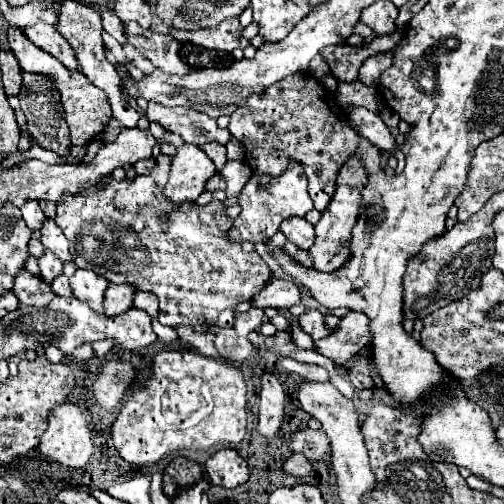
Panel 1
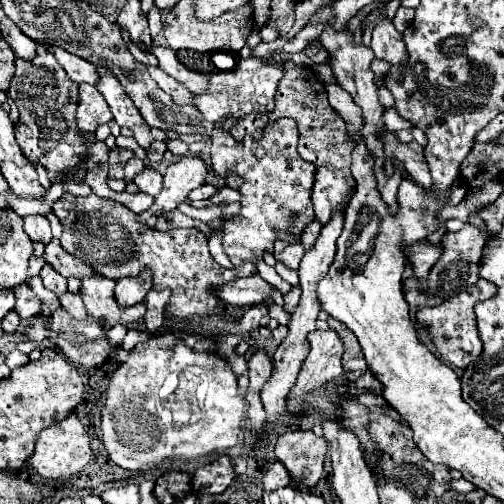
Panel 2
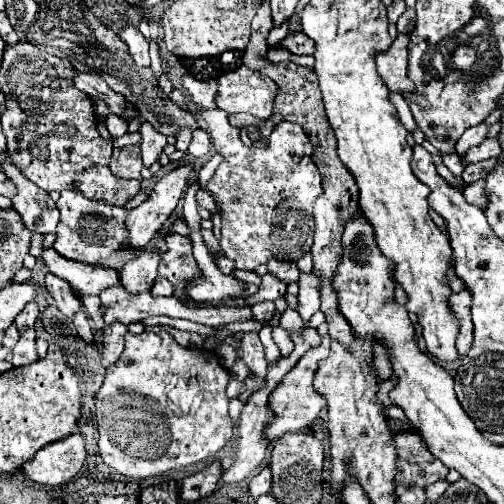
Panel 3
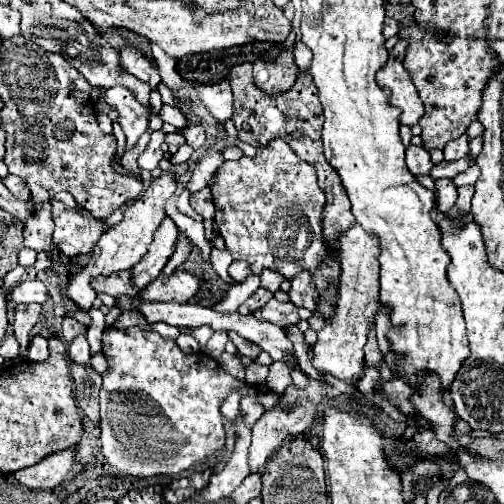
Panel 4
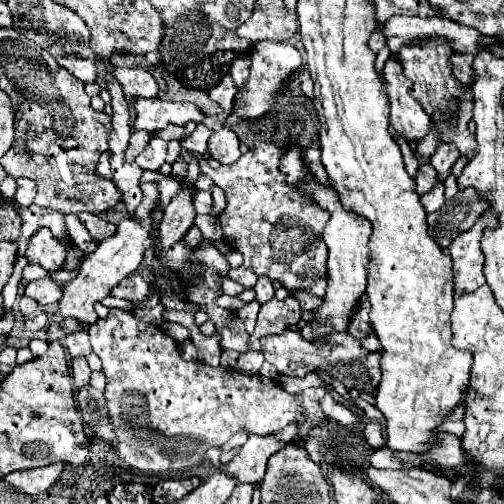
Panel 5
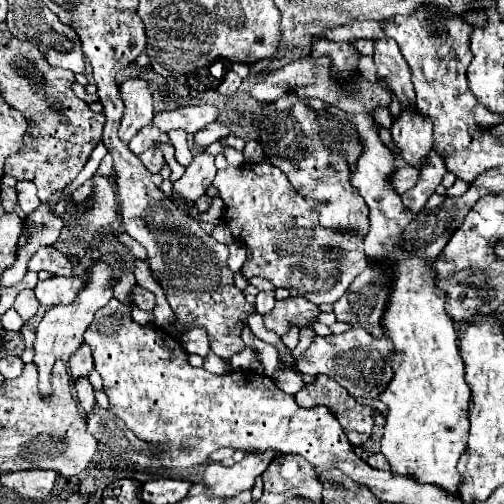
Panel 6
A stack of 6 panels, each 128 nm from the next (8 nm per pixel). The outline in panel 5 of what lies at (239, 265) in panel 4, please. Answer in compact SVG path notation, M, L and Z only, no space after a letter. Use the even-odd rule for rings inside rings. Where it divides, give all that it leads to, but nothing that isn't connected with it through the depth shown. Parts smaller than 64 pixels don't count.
M246 266L230 268L230 270L228 270L228 276L230 276L232 280L236 280L238 284L242 284L244 288L252 288L252 286L256 284L256 280L258 280L258 276L254 274L254 270L252 270L252 268L246 268Z

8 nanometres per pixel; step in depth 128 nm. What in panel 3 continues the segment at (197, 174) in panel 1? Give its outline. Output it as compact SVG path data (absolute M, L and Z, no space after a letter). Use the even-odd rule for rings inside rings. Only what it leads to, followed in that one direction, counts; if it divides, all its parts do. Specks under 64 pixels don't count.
M188 164L170 170L154 186L148 200L128 212L126 226L130 232L128 244L132 248L138 250L138 248L144 248L150 244L150 240L160 230L160 226L164 226L164 222L176 210L184 190L192 178L192 172L194 172L194 168Z

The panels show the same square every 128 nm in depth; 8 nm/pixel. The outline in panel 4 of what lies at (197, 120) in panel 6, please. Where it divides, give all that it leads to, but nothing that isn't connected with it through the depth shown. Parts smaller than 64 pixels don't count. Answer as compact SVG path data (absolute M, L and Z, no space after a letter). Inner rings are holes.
M94 86L90 96L94 102L98 102L102 98L110 108L116 110L118 124L122 126L122 130L126 134L126 152L132 150L134 144L138 142L138 138L148 128L150 110L146 110L140 102L136 102L132 92L124 86L112 86L112 88Z

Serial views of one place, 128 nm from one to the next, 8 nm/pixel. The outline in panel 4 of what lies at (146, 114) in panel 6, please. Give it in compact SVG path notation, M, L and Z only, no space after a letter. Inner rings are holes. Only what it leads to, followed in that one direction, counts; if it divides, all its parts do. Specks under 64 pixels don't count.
M136 44L124 46L120 54L122 54L122 66L124 66L124 70L128 74L134 74L140 80L148 80L150 78L150 62L148 62L144 52Z

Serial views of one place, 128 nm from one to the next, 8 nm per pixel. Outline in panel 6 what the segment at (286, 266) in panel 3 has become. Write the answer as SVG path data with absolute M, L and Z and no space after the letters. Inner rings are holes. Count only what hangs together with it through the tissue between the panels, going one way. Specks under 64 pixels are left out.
M258 292L258 296L256 296L256 310L260 314L266 314L268 310L274 308L274 302L276 302L274 292Z

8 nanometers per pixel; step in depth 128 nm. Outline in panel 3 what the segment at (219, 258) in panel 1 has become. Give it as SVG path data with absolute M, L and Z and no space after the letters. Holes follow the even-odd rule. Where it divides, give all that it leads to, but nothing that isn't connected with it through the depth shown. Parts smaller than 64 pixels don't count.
M64 190L56 201L60 212L60 220L56 229L58 234L53 247L56 252L70 260L78 260L84 264L98 266L98 262L110 256L110 242L126 242L128 230L124 224L124 208L114 206L110 202L88 200L80 190ZM166 234L164 238L166 250L162 252L158 274L170 280L172 286L184 288L188 282L202 276L202 270L192 254L192 240L180 234Z

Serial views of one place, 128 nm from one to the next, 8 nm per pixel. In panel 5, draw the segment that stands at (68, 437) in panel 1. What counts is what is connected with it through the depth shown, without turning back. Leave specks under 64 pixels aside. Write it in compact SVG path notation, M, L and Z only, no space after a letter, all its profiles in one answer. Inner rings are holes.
M56 462L56 464L48 464L48 466L42 466L42 468L34 468L34 470L12 472L4 480L6 482L10 480L10 484L14 488L18 488L20 492L24 492L24 494L36 496L36 494L46 492L60 478L62 470L64 470L64 464Z

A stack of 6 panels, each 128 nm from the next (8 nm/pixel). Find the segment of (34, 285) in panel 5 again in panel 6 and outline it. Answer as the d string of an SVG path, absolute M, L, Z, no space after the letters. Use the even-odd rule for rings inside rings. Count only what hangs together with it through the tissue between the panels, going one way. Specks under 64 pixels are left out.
M52 276L48 280L38 280L34 294L36 294L38 302L48 308L56 306L60 302L71 304L76 299L78 290L82 289L82 284L84 284L84 280L76 278L76 276L70 276L70 278Z

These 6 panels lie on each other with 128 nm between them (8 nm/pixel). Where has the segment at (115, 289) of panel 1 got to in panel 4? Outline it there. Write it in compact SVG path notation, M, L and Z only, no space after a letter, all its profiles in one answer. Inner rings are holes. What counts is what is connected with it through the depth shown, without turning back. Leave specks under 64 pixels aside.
M166 218L154 234L154 240L142 260L132 268L132 282L138 290L146 288L152 280L156 280L174 252L174 244L178 238L178 228L172 218Z

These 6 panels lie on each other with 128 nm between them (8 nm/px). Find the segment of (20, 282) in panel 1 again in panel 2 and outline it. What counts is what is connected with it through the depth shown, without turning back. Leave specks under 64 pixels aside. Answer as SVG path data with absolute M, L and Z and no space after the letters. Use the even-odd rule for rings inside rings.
M18 284L14 288L16 294L16 312L20 314L20 318L30 318L34 314L42 312L42 300L32 292L32 288L28 284Z

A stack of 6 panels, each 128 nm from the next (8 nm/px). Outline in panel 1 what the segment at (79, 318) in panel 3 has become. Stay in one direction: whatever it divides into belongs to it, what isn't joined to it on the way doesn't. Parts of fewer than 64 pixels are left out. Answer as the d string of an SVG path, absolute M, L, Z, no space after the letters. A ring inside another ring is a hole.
M60 274L58 278L54 278L52 282L52 288L58 296L72 296L72 290L70 290L70 284L68 284L68 278L64 274Z

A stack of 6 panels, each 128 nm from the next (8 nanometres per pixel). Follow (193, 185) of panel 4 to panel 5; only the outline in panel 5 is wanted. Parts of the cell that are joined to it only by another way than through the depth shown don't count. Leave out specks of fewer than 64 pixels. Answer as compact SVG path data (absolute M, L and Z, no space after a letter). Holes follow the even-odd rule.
M226 120L224 126L220 130L216 130L210 140L208 140L208 154L216 160L220 160L220 164L232 164L240 158L240 150L238 150L238 136L232 130L232 122Z

